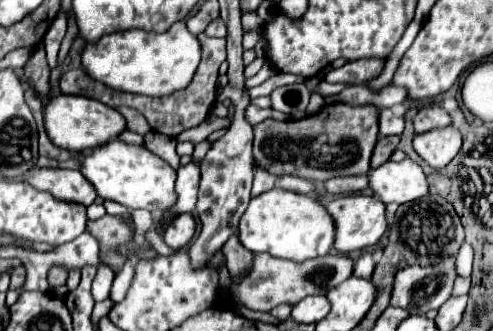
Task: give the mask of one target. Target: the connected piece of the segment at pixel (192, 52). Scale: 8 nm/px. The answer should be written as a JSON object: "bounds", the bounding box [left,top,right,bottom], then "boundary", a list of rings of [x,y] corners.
{"bounds":[83,21,201,97],"boundary":[[[185,21],[173,23],[165,33],[147,33],[141,29],[109,33],[109,35],[103,35],[99,43],[87,45],[83,51],[83,67],[93,79],[105,83],[107,87],[113,87],[119,91],[129,91],[129,93],[139,93],[139,95],[147,95],[147,97],[159,97],[159,95],[167,97],[175,91],[189,87],[189,83],[193,81],[193,75],[199,67],[199,61],[201,61],[201,43],[199,43],[197,35],[193,35],[187,29]]]}

